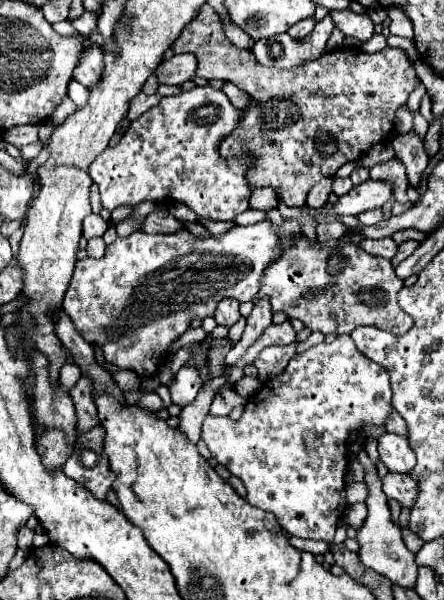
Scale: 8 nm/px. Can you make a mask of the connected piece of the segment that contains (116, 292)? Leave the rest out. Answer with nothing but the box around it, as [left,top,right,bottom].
[62,218,302,376]

